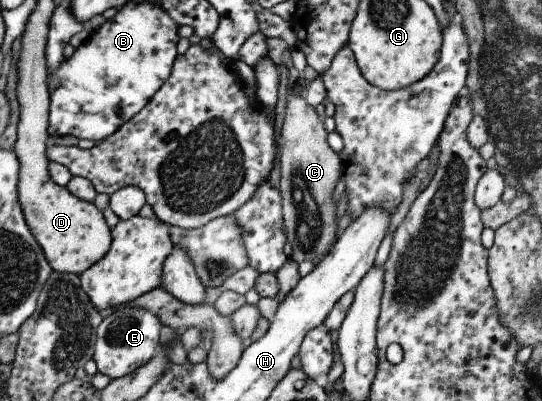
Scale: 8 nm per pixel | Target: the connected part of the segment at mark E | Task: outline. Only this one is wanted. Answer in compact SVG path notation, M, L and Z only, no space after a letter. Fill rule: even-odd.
M131 305L115 308L102 316L102 321L96 328L95 344L92 360L98 373L111 380L121 378L142 367L159 347L159 330L162 324L148 310Z

